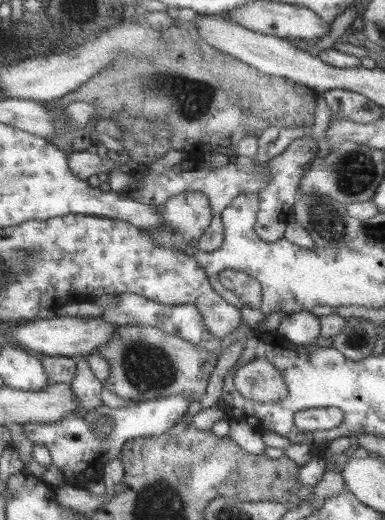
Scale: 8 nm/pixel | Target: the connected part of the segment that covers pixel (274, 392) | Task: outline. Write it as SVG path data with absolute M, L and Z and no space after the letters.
M265 357L255 358L238 368L234 384L241 396L255 402L275 402L287 394L283 376Z

